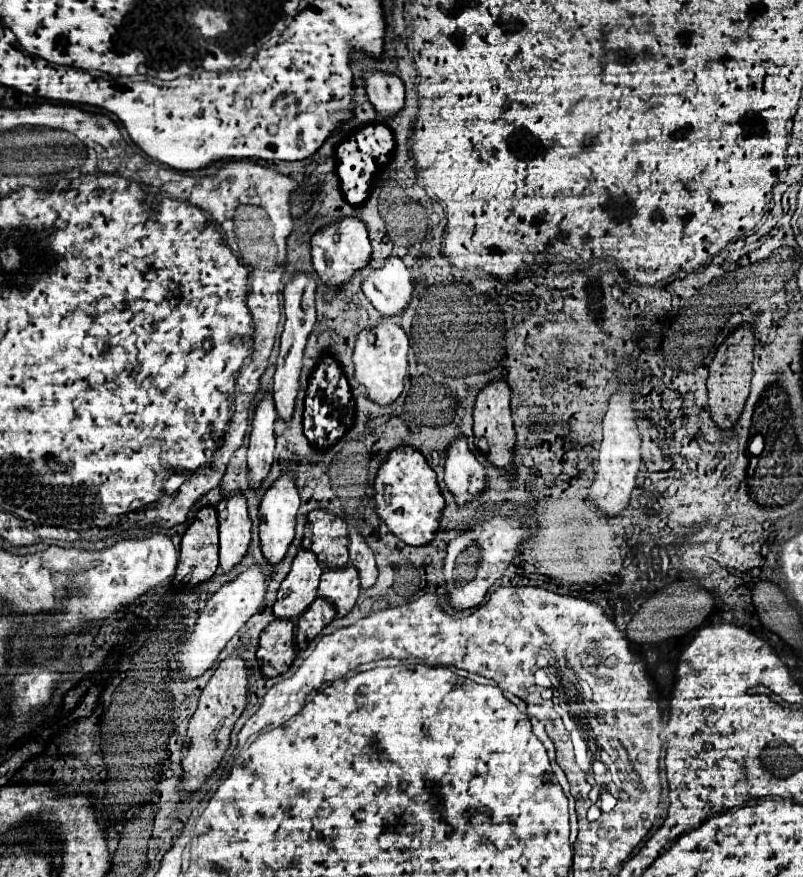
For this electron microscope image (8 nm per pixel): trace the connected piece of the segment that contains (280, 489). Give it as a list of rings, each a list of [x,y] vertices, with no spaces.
[[[286,470],[280,474],[280,478],[274,482],[274,486],[270,486],[258,506],[258,516],[260,516],[260,540],[262,540],[262,552],[264,556],[276,564],[284,558],[292,538],[294,538],[294,524],[296,524],[296,512],[300,508],[300,498],[298,498],[298,490],[294,486],[296,476]]]

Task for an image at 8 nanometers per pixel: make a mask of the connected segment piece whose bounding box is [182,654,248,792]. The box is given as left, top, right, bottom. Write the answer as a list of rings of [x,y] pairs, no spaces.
[[[232,654],[218,664],[210,682],[202,690],[202,696],[198,700],[198,708],[196,708],[194,716],[190,718],[188,744],[182,752],[182,768],[184,768],[182,786],[186,792],[196,792],[202,786],[202,782],[218,768],[226,748],[230,746],[232,726],[240,718],[240,714],[246,706],[246,698],[248,698],[246,686],[248,686],[246,662],[240,656]]]

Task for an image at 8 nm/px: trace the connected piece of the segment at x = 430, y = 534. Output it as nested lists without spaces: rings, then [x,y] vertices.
[[[396,446],[390,450],[390,456],[384,458],[376,472],[372,500],[376,504],[376,516],[402,542],[410,546],[422,546],[434,538],[440,522],[440,512],[444,508],[444,498],[438,492],[434,470],[414,446]]]

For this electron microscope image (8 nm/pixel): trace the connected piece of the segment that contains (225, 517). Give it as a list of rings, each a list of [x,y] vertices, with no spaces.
[[[234,492],[220,500],[216,512],[220,522],[220,568],[228,572],[242,560],[250,544],[252,522],[248,502],[242,492]]]

